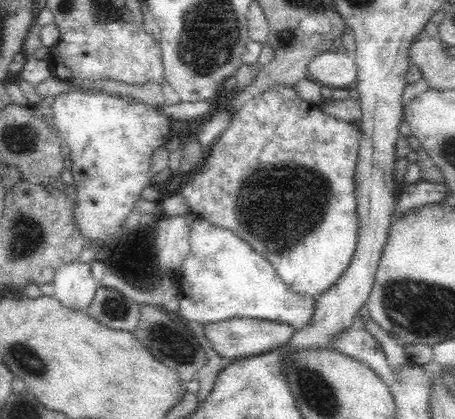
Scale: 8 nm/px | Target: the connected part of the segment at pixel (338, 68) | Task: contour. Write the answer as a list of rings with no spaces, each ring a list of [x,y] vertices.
[[[323,52],[313,57],[307,65],[307,78],[313,78],[321,85],[332,88],[347,88],[355,86],[357,64],[351,53]]]

